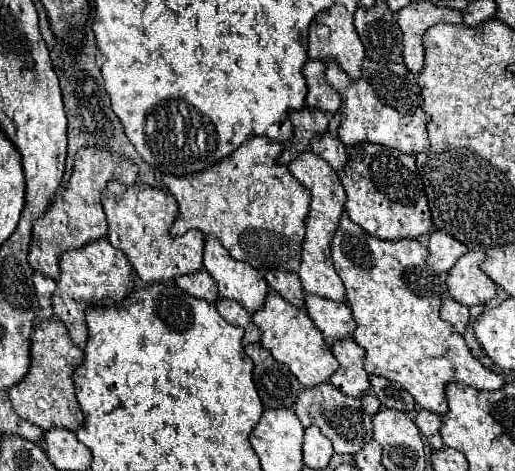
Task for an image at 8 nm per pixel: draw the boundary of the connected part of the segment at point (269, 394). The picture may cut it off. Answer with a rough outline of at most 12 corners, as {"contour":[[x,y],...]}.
{"contour":[[258,343],[248,345],[264,409],[292,409],[300,381]]}

